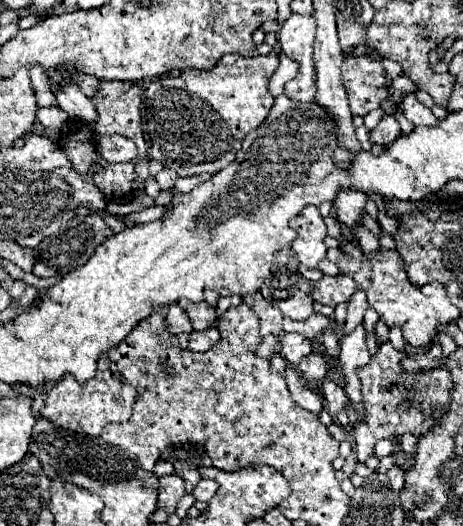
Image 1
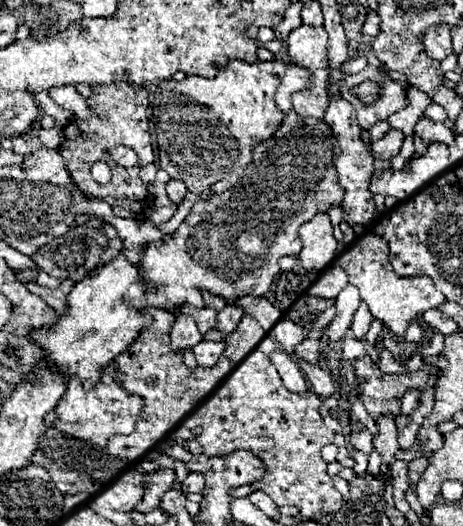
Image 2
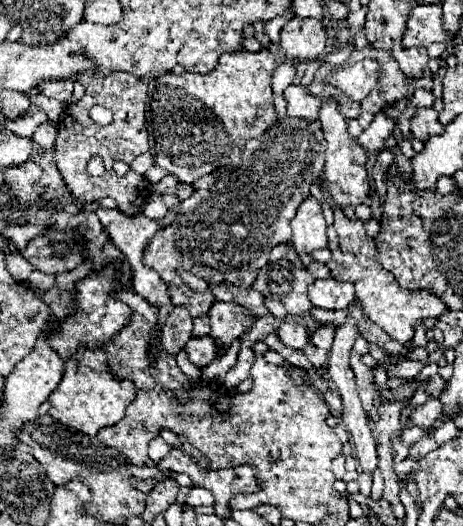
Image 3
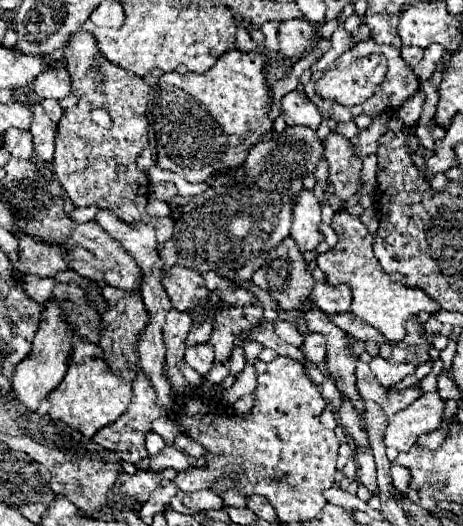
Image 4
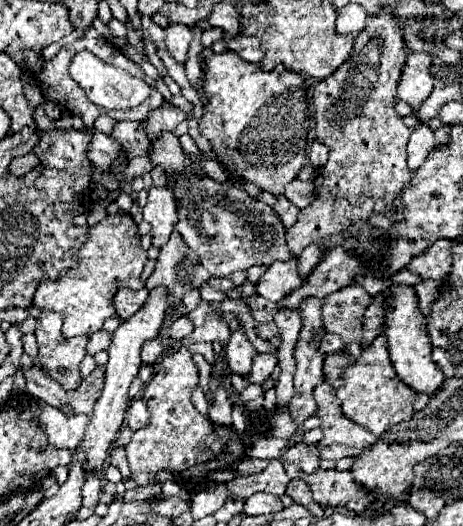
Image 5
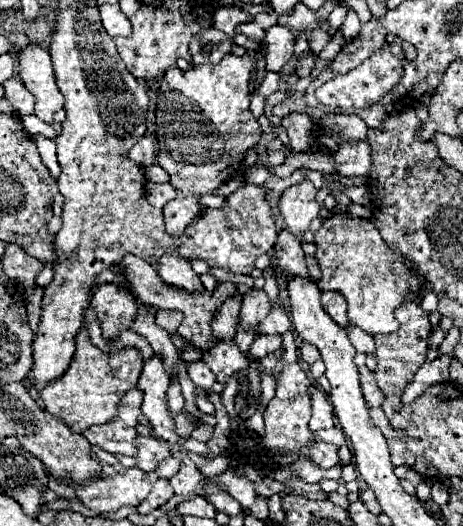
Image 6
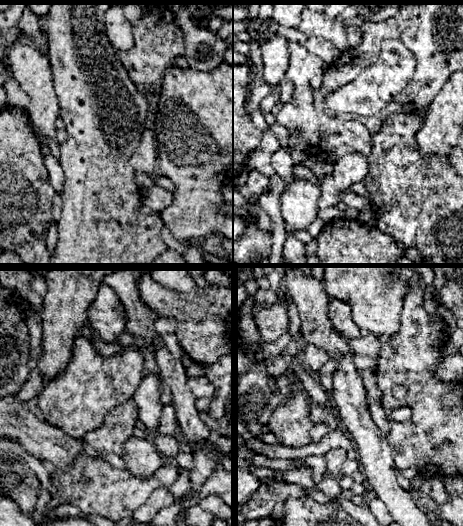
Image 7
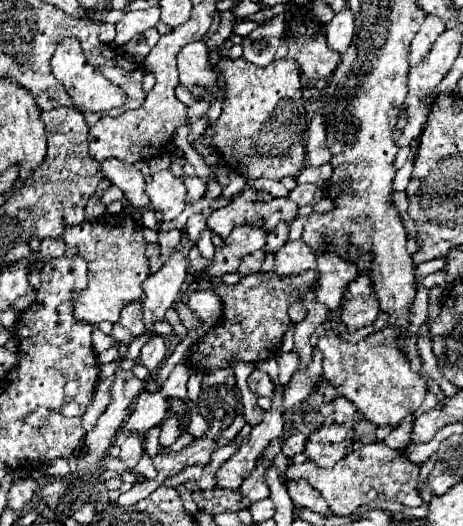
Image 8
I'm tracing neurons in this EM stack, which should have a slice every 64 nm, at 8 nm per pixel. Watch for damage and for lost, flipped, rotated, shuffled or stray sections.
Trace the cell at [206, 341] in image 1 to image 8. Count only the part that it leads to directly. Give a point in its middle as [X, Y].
[261, 386]

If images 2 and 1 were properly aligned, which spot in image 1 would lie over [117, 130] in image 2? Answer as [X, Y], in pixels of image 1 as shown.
[112, 124]

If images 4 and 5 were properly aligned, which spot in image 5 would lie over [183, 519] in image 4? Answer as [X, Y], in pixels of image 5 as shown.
[279, 519]

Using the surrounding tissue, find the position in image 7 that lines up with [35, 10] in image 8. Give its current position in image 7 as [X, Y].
[429, 15]

